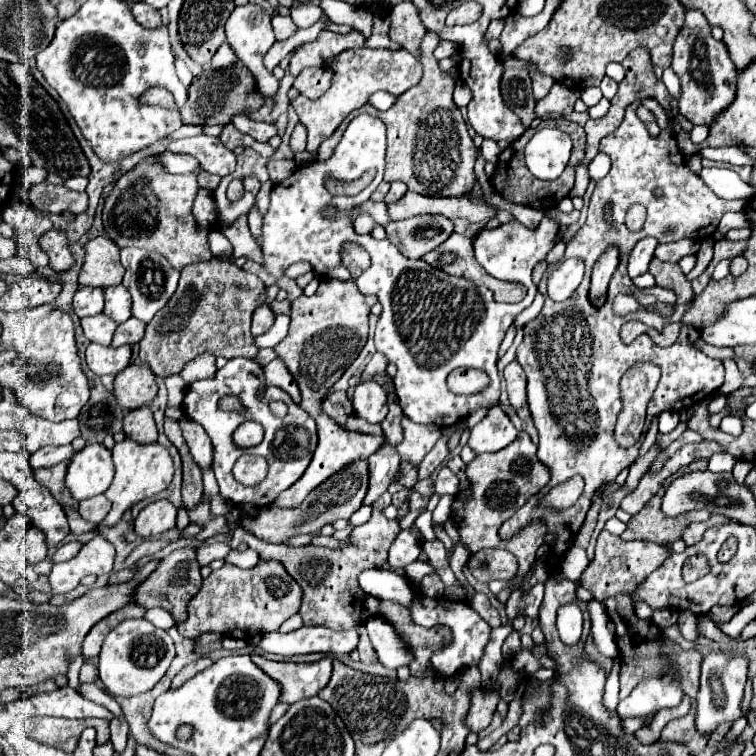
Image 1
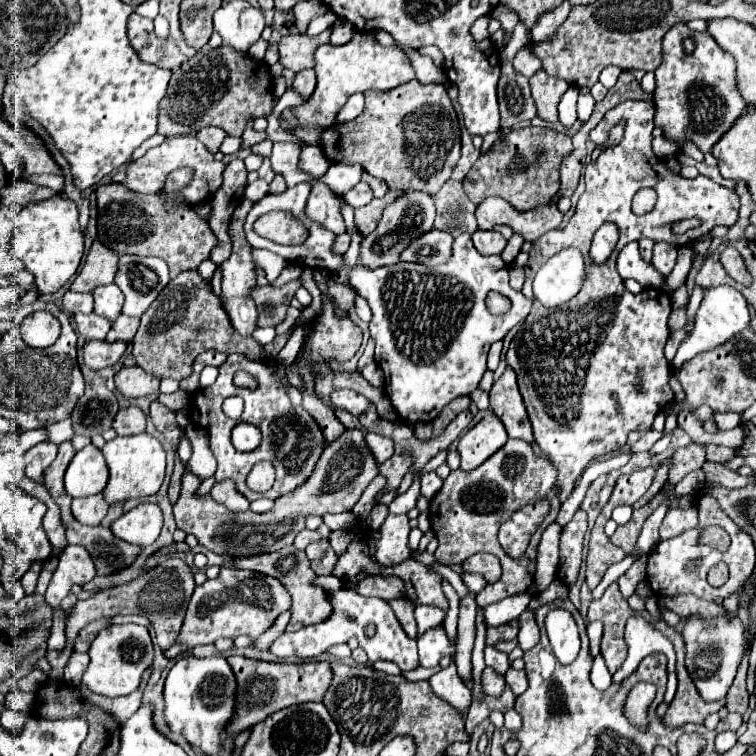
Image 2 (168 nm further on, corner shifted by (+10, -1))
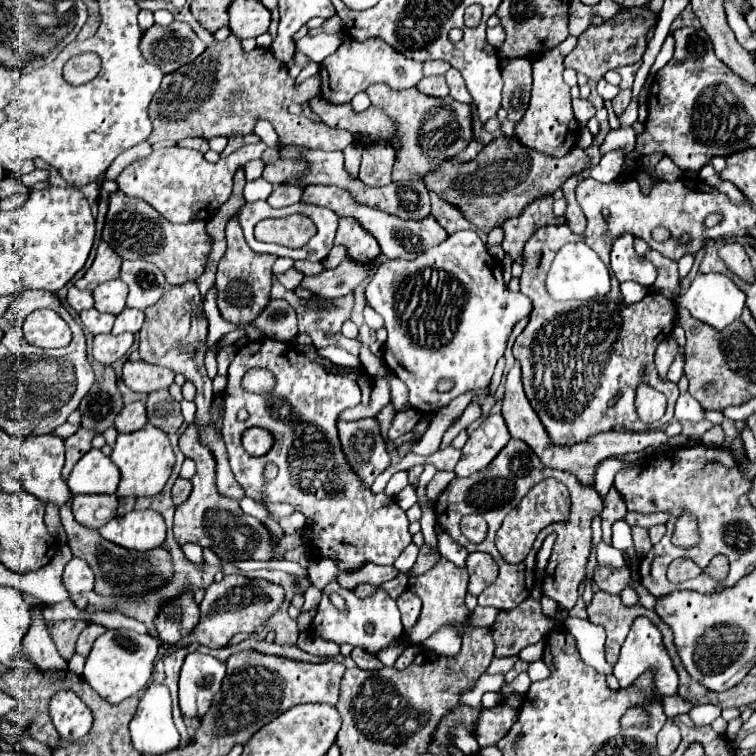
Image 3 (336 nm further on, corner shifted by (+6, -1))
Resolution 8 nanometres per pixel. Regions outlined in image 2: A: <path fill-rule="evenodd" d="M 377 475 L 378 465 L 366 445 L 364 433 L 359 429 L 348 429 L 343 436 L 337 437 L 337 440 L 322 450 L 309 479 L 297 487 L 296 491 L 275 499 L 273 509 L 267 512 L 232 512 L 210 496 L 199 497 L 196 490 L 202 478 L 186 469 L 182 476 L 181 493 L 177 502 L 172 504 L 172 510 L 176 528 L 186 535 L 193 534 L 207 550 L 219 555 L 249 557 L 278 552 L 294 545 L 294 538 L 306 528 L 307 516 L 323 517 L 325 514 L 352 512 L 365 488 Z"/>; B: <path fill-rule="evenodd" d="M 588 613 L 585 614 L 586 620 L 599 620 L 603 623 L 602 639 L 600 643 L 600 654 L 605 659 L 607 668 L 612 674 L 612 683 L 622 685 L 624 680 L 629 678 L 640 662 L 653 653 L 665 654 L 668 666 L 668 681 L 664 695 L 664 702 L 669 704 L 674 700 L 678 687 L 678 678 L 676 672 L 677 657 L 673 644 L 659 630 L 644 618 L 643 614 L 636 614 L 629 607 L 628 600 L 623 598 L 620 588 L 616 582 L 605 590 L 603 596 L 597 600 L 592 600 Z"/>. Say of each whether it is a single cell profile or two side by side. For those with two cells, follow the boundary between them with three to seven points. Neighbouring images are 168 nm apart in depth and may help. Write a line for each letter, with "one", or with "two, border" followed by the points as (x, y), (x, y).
A: one
B: two, border (636, 614), (633, 614), (626, 620), (623, 637), (628, 651), (625, 659), (612, 675)

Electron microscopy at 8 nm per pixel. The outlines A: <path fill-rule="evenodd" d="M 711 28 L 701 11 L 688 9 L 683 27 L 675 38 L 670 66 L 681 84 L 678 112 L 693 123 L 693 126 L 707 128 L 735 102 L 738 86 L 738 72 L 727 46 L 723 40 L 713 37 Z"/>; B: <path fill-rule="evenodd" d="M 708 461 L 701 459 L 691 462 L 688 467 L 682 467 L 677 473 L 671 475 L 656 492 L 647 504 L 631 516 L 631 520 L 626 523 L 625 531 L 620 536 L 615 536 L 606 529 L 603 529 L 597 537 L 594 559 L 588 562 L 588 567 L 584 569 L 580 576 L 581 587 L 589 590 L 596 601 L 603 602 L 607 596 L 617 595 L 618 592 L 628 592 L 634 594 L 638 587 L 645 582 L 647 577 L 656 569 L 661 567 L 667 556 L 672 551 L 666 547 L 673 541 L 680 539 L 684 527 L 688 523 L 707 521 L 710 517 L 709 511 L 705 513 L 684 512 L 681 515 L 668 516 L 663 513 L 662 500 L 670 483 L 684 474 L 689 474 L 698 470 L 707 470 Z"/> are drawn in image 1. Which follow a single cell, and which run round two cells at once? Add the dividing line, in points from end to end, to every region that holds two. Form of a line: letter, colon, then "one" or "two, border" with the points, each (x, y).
A: one
B: two, border (620, 535), (624, 540), (650, 540), (665, 546)

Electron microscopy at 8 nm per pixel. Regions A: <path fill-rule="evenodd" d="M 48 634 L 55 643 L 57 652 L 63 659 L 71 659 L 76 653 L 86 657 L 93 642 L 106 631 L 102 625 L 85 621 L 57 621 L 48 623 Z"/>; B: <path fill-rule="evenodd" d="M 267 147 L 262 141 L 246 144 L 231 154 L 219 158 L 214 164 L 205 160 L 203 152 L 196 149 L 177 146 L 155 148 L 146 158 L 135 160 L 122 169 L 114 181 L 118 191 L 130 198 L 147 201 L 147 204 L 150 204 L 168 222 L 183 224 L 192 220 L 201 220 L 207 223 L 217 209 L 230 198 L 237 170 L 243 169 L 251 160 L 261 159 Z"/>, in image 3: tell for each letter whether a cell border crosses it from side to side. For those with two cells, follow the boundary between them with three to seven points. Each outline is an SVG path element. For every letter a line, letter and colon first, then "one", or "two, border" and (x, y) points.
A: two, border (87, 625), (77, 637), (75, 643), (76, 652)
B: one

